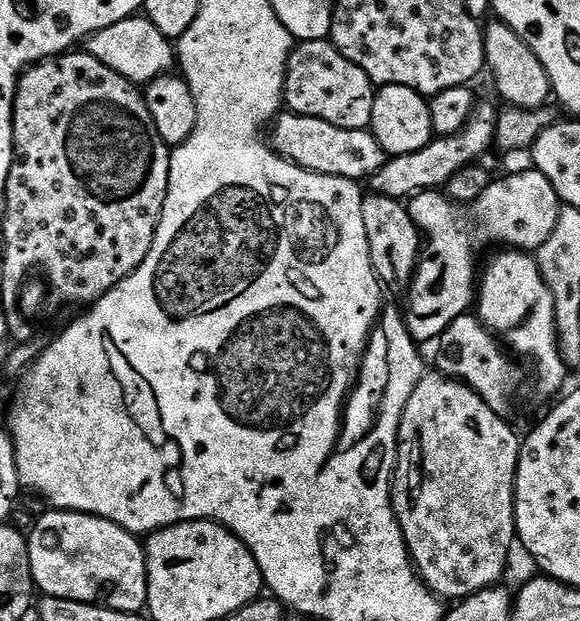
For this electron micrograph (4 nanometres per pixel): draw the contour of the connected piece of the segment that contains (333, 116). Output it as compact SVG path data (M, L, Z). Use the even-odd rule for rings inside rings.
M310 39L301 42L288 58L284 82L284 103L296 115L320 118L330 125L348 130L365 130L372 125L372 106L376 91L370 77L354 65L331 41Z

